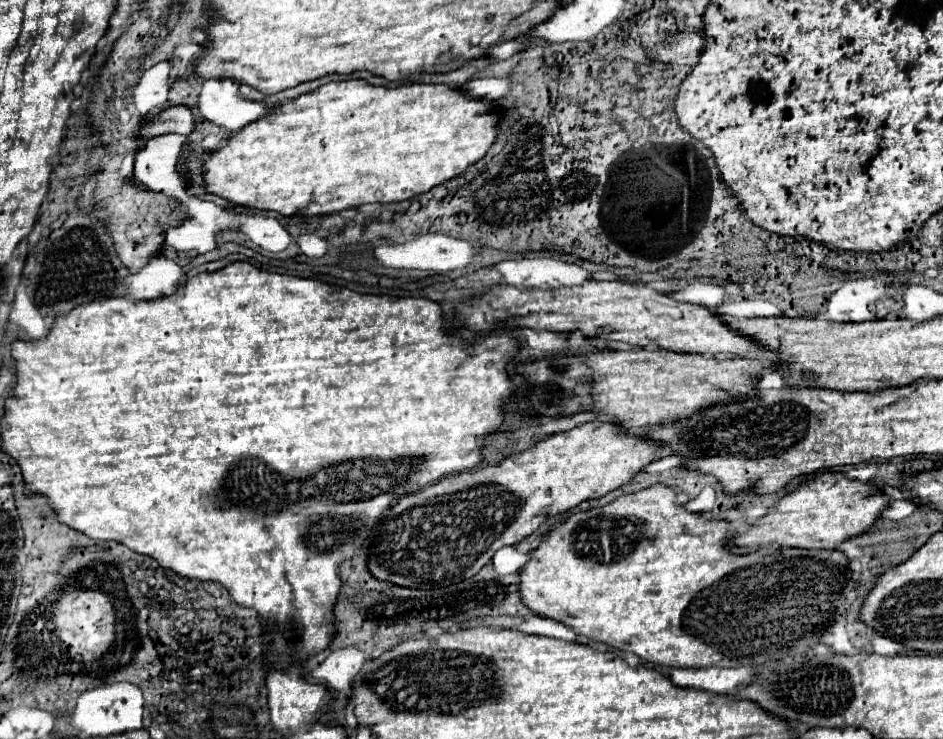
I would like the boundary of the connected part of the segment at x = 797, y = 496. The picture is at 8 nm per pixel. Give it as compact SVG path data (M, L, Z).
M821 473L801 481L789 491L773 509L767 511L757 523L749 525L745 533L731 537L737 547L801 547L801 549L835 549L845 539L867 531L887 507L889 497L883 495L873 483L847 479L843 473Z

